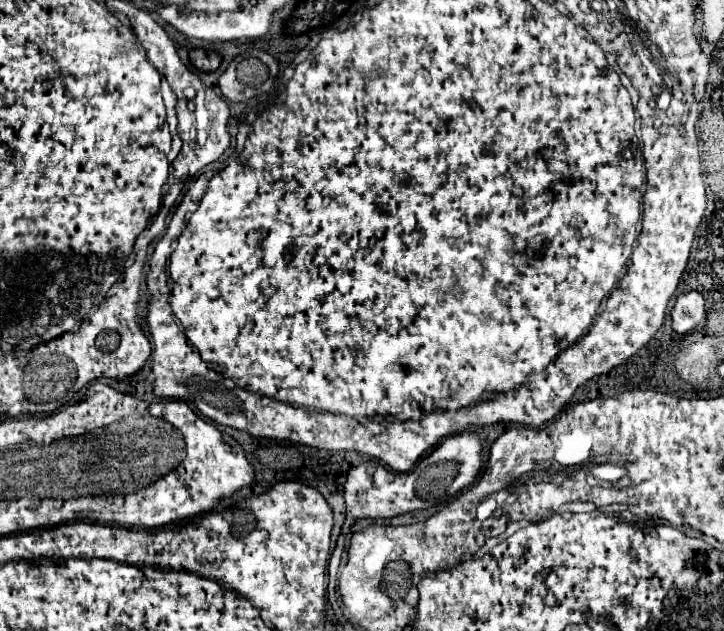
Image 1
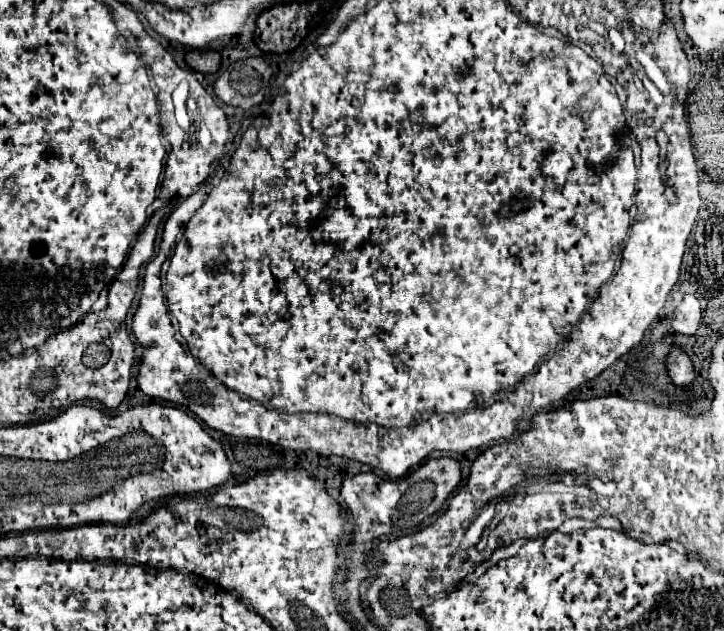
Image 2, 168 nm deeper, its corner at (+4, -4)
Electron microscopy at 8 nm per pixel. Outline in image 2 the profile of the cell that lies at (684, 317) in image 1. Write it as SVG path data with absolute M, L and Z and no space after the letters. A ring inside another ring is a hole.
M684 295L682 303L674 311L672 327L682 335L694 335L696 329L700 327L700 319L702 319L702 311L698 299L694 295Z

